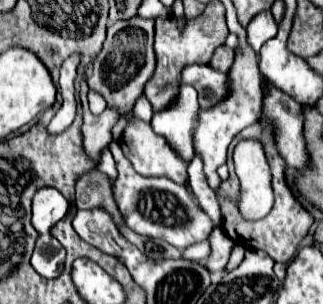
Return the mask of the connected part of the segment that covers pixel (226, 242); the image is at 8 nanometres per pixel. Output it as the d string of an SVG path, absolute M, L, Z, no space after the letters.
M211 232L209 234L209 244L211 244L211 254L205 260L205 268L209 272L219 272L225 268L229 254L231 254L231 238L225 232Z

